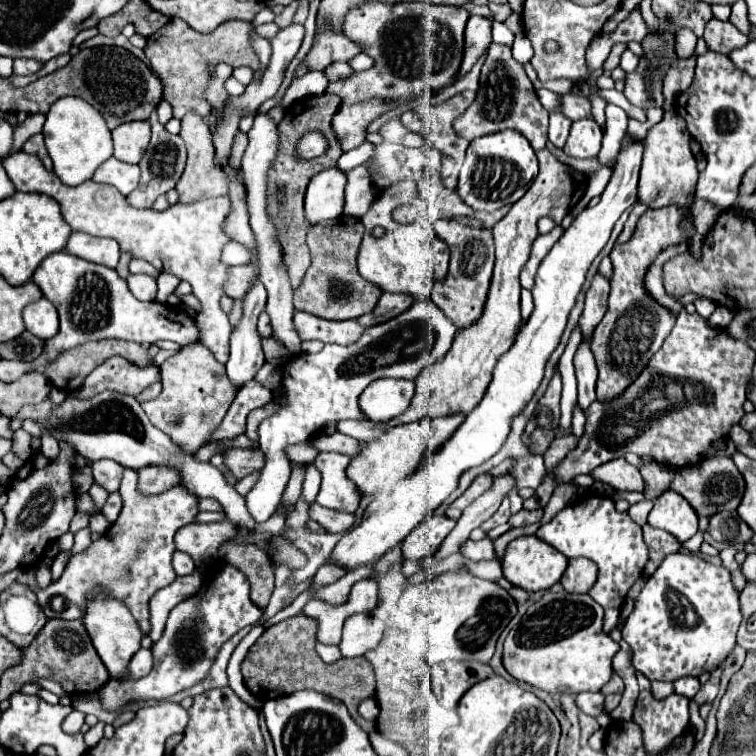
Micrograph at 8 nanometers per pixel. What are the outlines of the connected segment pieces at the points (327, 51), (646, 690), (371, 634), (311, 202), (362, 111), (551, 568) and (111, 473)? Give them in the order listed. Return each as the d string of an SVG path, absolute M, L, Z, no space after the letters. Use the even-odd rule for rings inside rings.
M323 26L319 38L315 40L315 46L307 54L307 64L311 70L325 70L331 62L349 62L359 52L361 48L345 34L333 32Z
M637 674L639 680L639 700L633 712L633 722L643 730L643 742L647 752L655 754L669 746L685 726L689 724L689 700L679 694L657 700L651 694L651 682L643 674Z
M353 614L353 618L345 620L343 626L343 640L339 650L345 658L363 656L367 650L373 650L385 630L385 622L375 618L373 614Z
M337 168L323 170L311 178L305 194L305 218L311 226L341 216L345 184L347 176Z
M381 100L361 102L355 106L341 106L337 114L333 116L333 132L337 134L337 140L341 142L341 150L349 152L361 146L365 140L369 122L391 108L393 108L391 104L385 104Z
M519 536L513 542L509 542L501 566L503 566L503 576L513 586L523 588L527 592L539 592L539 590L551 588L555 582L561 580L567 568L567 558L547 542L539 540L537 536Z
M101 460L101 462L93 462L91 466L93 466L93 476L95 476L97 484L101 484L107 492L119 490L123 468L117 462Z

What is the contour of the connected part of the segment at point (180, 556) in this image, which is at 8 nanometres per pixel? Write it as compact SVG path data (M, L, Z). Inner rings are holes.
M175 550L175 554L173 554L173 568L175 568L177 576L185 576L185 574L191 574L195 570L195 562L193 562L193 558L189 554Z

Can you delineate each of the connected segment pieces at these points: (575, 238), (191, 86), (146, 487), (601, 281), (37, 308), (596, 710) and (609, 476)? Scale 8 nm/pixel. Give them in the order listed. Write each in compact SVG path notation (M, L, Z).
M625 134L621 140L619 154L615 158L613 176L605 192L601 194L601 202L595 208L585 208L541 262L541 268L535 276L535 286L531 290L535 308L529 316L529 322L517 334L515 344L509 348L509 352L499 358L493 370L493 380L483 400L467 414L465 422L449 438L449 442L429 454L419 472L407 476L405 480L399 480L393 492L385 494L375 514L365 518L357 528L351 528L343 534L343 538L333 548L333 554L329 556L333 566L339 566L343 570L355 570L359 566L377 562L385 552L401 544L407 534L457 488L457 480L463 470L479 466L499 452L511 430L511 418L531 400L543 380L545 362L559 344L559 338L565 330L567 314L573 308L575 298L585 282L587 268L607 244L619 216L637 202L641 154L643 144L637 138Z
M171 18L161 30L147 38L145 56L151 62L153 72L159 76L163 84L163 100L167 100L173 106L173 116L183 118L189 110L207 116L211 106L205 102L205 86L209 84L209 72L207 64L219 64L227 62L233 68L237 66L249 66L253 70L259 70L259 56L255 54L251 40L249 40L251 24L241 20L231 20L221 24L211 34L201 34L193 30L185 20Z
M147 466L139 470L139 492L145 496L155 496L165 490L171 490L173 486L179 484L179 476L171 468L163 466Z
M597 272L591 280L587 294L585 294L585 308L583 308L583 314L579 318L583 336L591 336L593 328L599 324L601 316L605 314L607 294L609 294L609 282L605 282L605 278L601 278Z
M41 298L41 300L25 306L23 320L25 320L27 330L41 340L49 340L59 332L57 308L47 298Z
M581 692L581 694L577 694L575 704L579 706L581 712L593 716L601 724L601 728L607 728L611 718L603 712L603 700L605 700L605 696L601 692L595 692L595 694L593 692Z
M617 458L613 462L605 462L605 466L599 466L593 470L593 480L611 484L615 490L643 490L643 478L641 472L625 462L625 458Z

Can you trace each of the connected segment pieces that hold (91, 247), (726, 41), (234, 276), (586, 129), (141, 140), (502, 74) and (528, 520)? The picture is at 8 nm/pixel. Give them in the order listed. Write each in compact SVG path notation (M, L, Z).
M73 232L65 250L77 258L89 260L93 264L103 264L107 268L115 268L119 262L119 246L115 240L109 238Z
M711 18L707 22L703 38L709 44L709 48L719 54L729 54L731 50L749 42L749 38L743 32L739 32L731 22L721 22L717 18Z
M247 264L247 266L231 266L229 270L229 278L225 282L225 294L231 296L233 300L245 298L245 294L249 292L249 286L253 286L253 278L257 276L255 266Z
M593 118L577 120L571 126L571 134L563 146L563 152L571 158L595 158L601 150L601 138L603 132Z
M125 122L113 130L113 142L115 142L115 158L137 164L143 158L145 148L149 146L151 130L149 122Z
M491 42L481 68L477 98L469 106L469 110L465 110L465 114L461 114L453 122L455 134L465 140L475 140L479 136L511 128L521 132L531 142L533 150L541 150L547 144L547 122L549 122L549 114L541 106L535 88L525 74L523 64L513 58L511 46Z
M521 510L521 512L517 512L517 514L513 514L509 518L509 524L511 526L529 526L529 524L539 522L541 516L543 516L543 510L531 510L531 512L529 510Z

